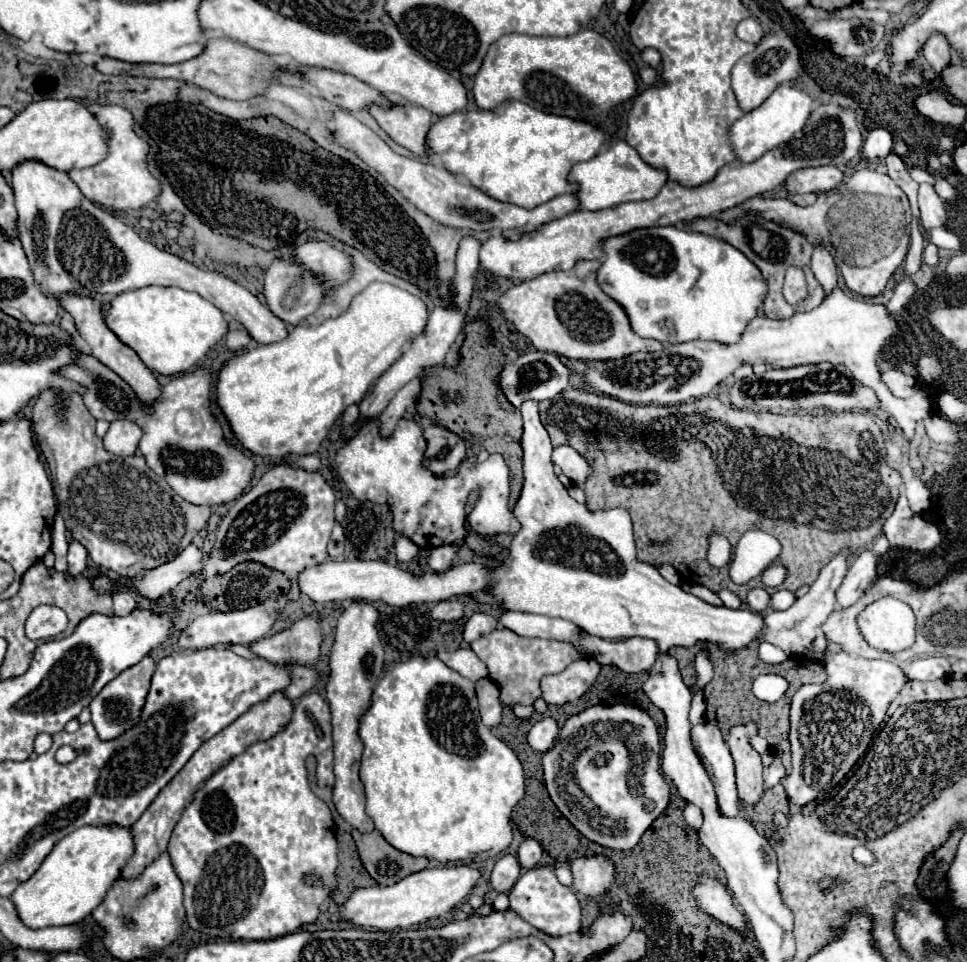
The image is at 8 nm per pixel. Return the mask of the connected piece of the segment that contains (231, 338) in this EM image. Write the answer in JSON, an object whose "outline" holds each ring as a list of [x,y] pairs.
{"outline":[[[241,328],[241,330],[231,330],[227,334],[227,348],[231,352],[239,352],[239,350],[245,350],[251,342],[251,336],[247,336],[247,330]]]}

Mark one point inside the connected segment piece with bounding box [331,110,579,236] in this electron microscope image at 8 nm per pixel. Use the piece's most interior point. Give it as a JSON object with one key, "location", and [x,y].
{"location":[433,191]}

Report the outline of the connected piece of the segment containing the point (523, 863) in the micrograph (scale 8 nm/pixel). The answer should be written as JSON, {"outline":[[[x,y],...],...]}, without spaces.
{"outline":[[[525,838],[523,844],[517,850],[517,862],[523,870],[531,870],[535,866],[539,866],[539,860],[543,856],[543,848],[537,840],[533,838]]]}

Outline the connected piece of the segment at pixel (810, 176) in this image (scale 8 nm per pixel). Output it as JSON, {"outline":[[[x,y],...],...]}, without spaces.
{"outline":[[[817,166],[817,168],[803,168],[793,172],[787,178],[789,194],[805,194],[805,192],[829,192],[843,180],[843,172],[837,166]]]}

